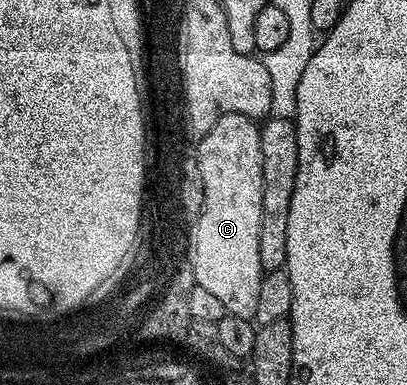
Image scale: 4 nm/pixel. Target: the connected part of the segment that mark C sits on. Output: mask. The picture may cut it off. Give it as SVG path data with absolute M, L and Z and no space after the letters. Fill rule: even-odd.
M227 114L223 118L219 118L219 122L215 122L215 126L211 126L211 130L207 130L197 152L201 155L201 168L204 169L205 184L208 184L208 199L206 200L205 216L202 217L201 228L198 229L198 237L195 240L195 262L199 277L196 284L203 286L203 290L209 291L215 298L219 298L219 302L223 302L228 315L238 316L244 320L253 320L255 305L259 303L259 286L263 275L263 269L259 262L259 222L263 214L263 146L261 145L261 129L258 121L247 118L243 114Z

